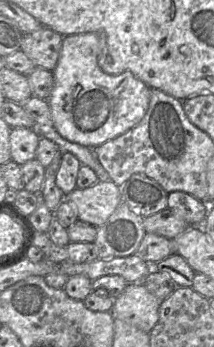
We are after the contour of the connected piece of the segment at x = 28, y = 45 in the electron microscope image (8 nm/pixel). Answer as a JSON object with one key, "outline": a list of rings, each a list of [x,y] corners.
{"outline":[[[41,27],[32,33],[25,33],[21,50],[34,62],[35,67],[53,71],[62,49],[63,35]]]}

